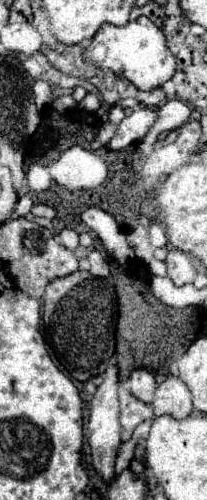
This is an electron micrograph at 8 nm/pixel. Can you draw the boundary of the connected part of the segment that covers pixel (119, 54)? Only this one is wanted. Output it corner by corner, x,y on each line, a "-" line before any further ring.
138,17
136,21
130,21
122,27
106,23
84,45
84,59
86,63
92,63
96,67
114,71
120,77
124,75
128,81
132,81
138,89
144,89
144,91
162,87
168,79
172,79
176,71
176,59
166,45
164,31
156,27
148,17

